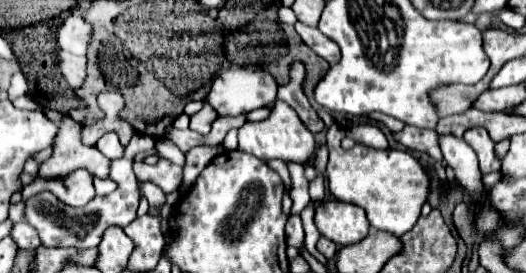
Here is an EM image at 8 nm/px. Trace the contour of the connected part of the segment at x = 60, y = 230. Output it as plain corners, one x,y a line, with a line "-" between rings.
135,133
131,143
127,145
123,157
111,161
111,173
115,173
115,177
119,177
117,191
113,191
107,197
95,197
85,207
65,205
49,191
41,191
41,193
25,199
25,221
37,229
41,245
45,245
45,247
73,247
73,249
97,247
103,237
103,231
109,225
125,227
131,221
135,221
141,193
139,193
139,183
137,183
137,177
135,177
131,165
133,165
133,157
137,153
141,153
143,149
151,149
151,147
153,147
153,139
149,135

